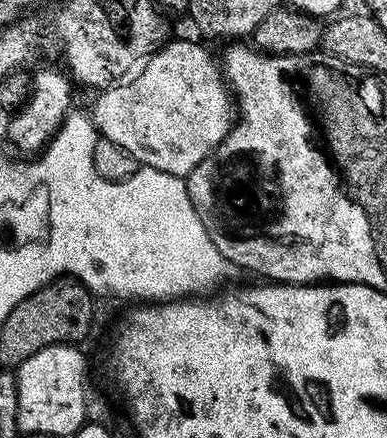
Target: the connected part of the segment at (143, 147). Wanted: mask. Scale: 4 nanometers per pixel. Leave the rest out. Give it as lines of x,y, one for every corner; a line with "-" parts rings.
174,39
164,43
138,73
114,87
100,90
95,104
89,107
89,114
102,138
113,141
113,145
121,145
125,153
133,153
142,166
186,177
190,171
208,162
211,151
213,155
231,131
233,96
223,78
220,64
211,60
210,53
201,44
191,39

